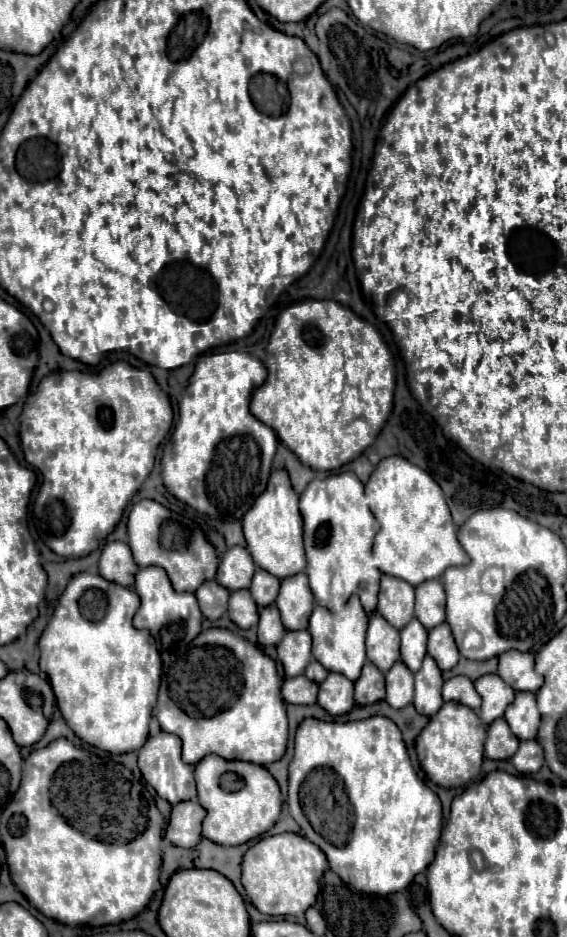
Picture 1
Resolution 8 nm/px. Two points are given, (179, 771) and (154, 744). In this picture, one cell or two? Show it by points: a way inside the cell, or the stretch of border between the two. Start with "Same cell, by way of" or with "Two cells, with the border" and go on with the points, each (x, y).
Same cell, by way of (173, 751)

